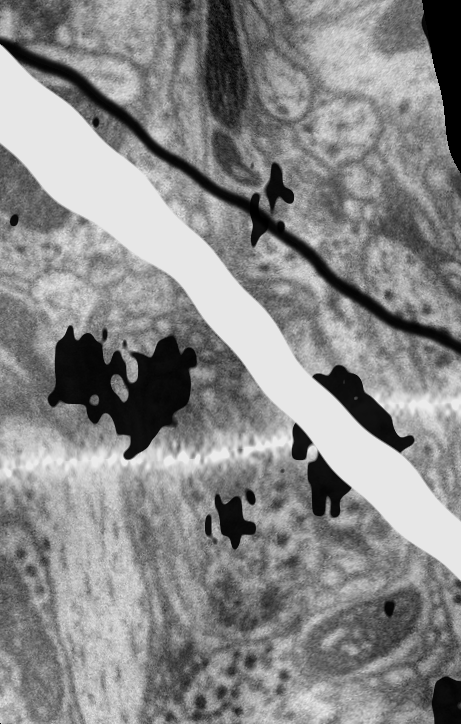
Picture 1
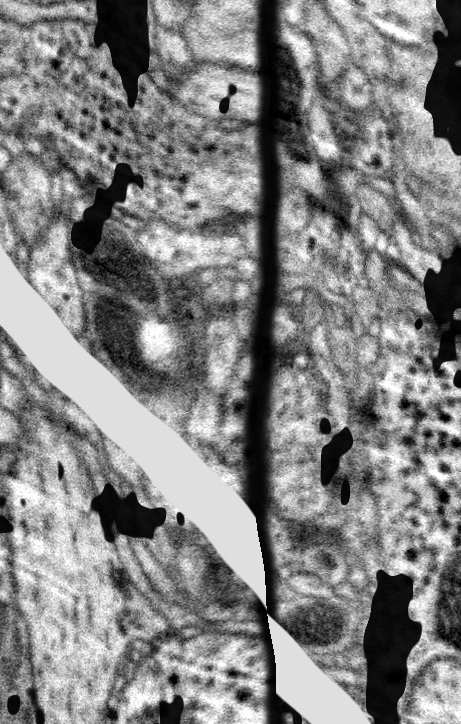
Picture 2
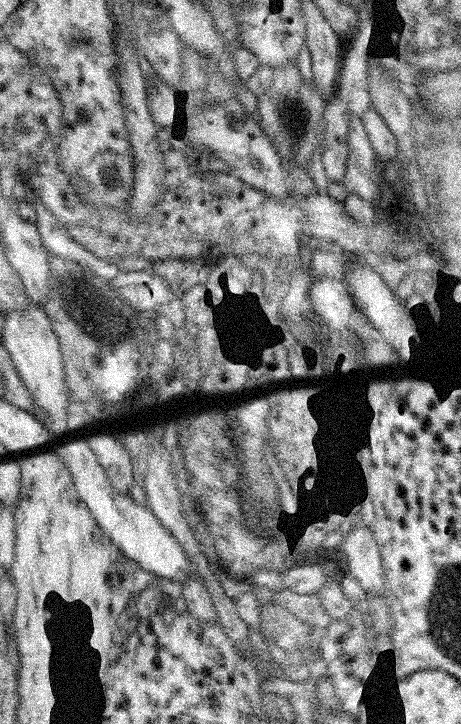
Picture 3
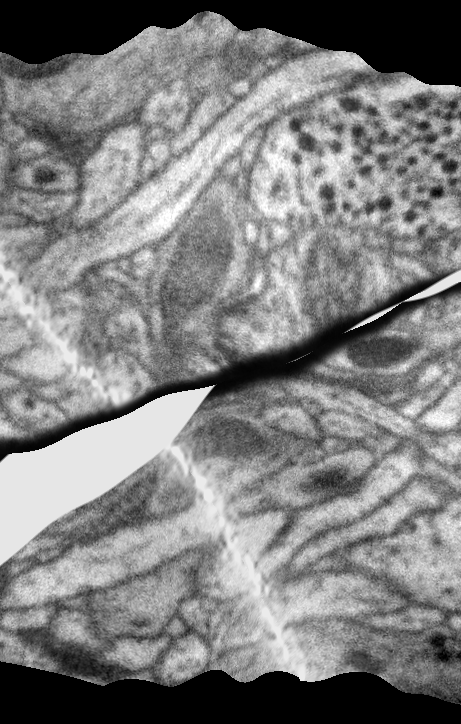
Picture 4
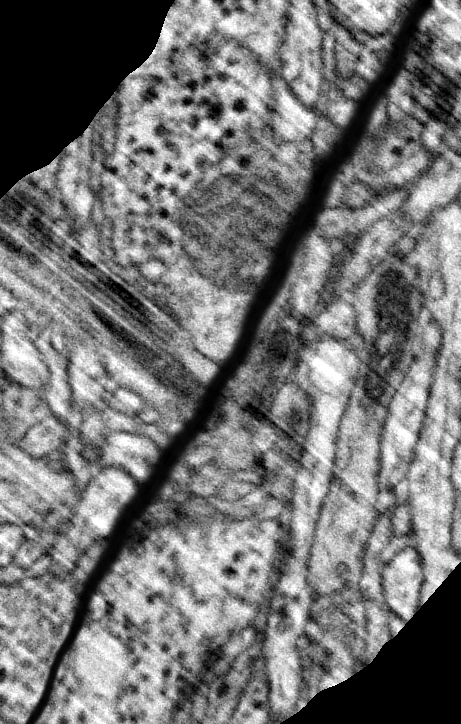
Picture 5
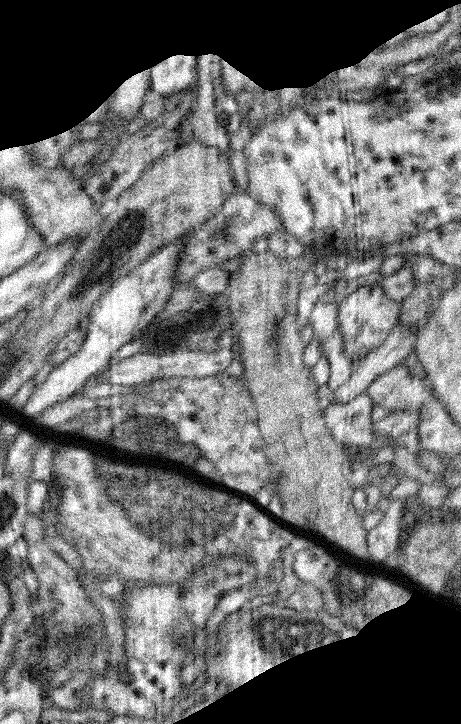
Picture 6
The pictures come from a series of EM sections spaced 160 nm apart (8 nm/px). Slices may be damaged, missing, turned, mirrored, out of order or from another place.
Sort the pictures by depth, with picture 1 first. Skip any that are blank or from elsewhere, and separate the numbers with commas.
1, 2, 3, 4, 5, 6

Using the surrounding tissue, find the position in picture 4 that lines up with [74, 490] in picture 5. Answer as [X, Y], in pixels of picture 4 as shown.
[28, 256]

